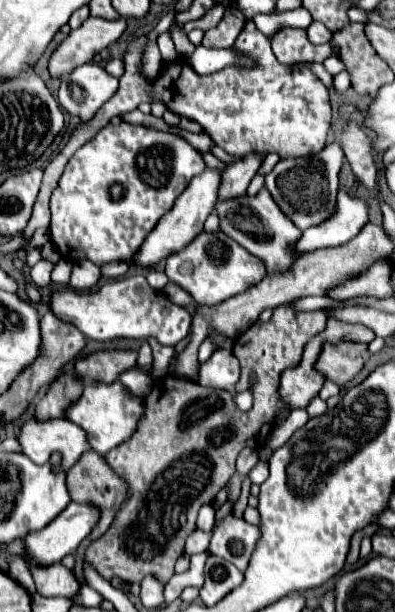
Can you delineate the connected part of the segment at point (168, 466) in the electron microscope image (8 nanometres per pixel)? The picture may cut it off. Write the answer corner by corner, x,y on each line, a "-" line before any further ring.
280,305
274,309
272,319
268,323
254,323
240,335
234,343
234,355
240,361
240,379
236,383
236,391
250,389
254,393
254,405
250,411
240,411
232,395
226,389
212,389
200,383
184,381
174,375
166,375
158,379
146,397
146,411
134,439
122,443
114,451
106,453
106,463
116,471
116,475
128,485
126,499
116,513
110,529
96,539
86,549
86,563
90,563
104,579
122,577
126,583
140,583
146,575
156,577
160,583
168,583
174,575
176,559
184,553
186,537
196,529
196,517
202,505
214,501
216,493
226,485
226,479
236,471
234,461
244,447
264,447
266,439
274,427
274,419
284,409
280,399
276,397
280,373
288,367
294,367
302,359
304,345
322,333
322,313
308,311
296,313
290,305

